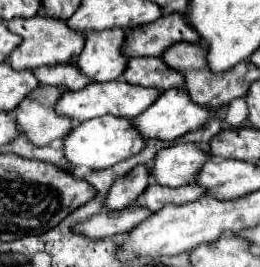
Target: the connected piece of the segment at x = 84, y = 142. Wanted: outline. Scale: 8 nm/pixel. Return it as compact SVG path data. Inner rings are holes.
M103 115L99 119L89 119L87 123L73 125L73 129L63 139L63 155L65 159L77 167L89 167L89 169L105 169L111 167L123 159L129 159L135 155L135 151L141 151L145 147L145 139L133 129L131 121L119 119L115 115Z

